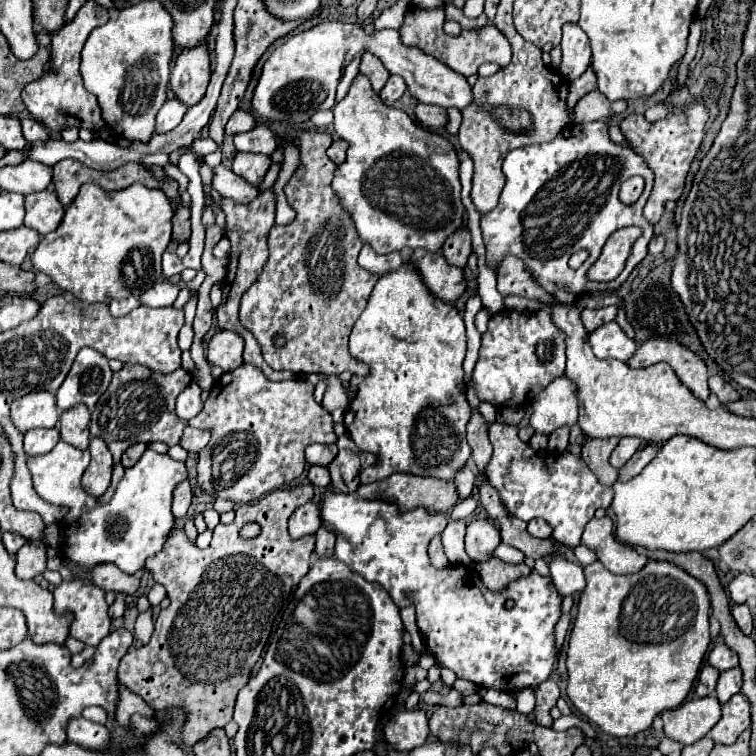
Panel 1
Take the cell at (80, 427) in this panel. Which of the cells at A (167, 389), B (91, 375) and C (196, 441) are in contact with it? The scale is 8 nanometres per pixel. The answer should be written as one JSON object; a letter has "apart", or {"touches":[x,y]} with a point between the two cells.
{"A":{"touches":[89,423]},"B":{"touches":[77,404]},"C":"apart"}

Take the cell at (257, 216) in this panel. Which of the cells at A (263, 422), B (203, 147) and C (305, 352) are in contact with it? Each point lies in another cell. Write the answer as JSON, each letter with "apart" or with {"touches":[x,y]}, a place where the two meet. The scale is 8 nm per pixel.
{"A":{"touches":[266,376]},"B":"apart","C":{"touches":[249,330]}}

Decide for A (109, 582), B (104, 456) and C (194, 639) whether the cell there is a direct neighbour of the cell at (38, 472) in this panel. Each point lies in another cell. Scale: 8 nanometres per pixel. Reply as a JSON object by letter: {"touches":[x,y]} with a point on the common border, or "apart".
{"A":{"touches":[116,565]},"B":{"touches":[83,473]},"C":{"touches":[161,549]}}

